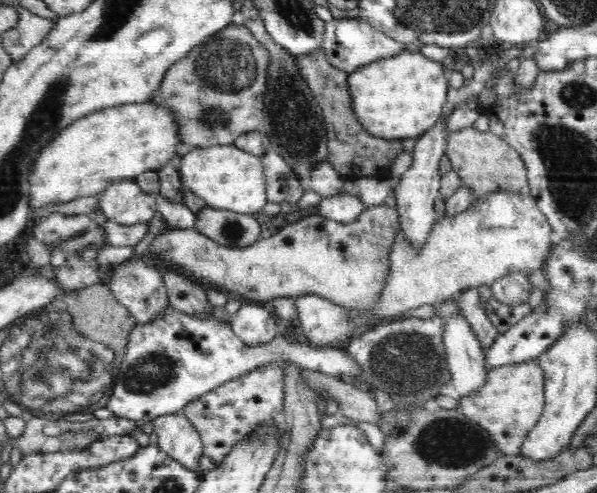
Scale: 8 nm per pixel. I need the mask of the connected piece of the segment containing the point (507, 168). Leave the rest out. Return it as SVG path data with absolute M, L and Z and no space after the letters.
M473 126L456 130L456 133L447 137L445 153L451 161L451 169L460 176L462 185L472 190L475 200L498 191L529 190L528 170L521 155L494 133L480 132Z

